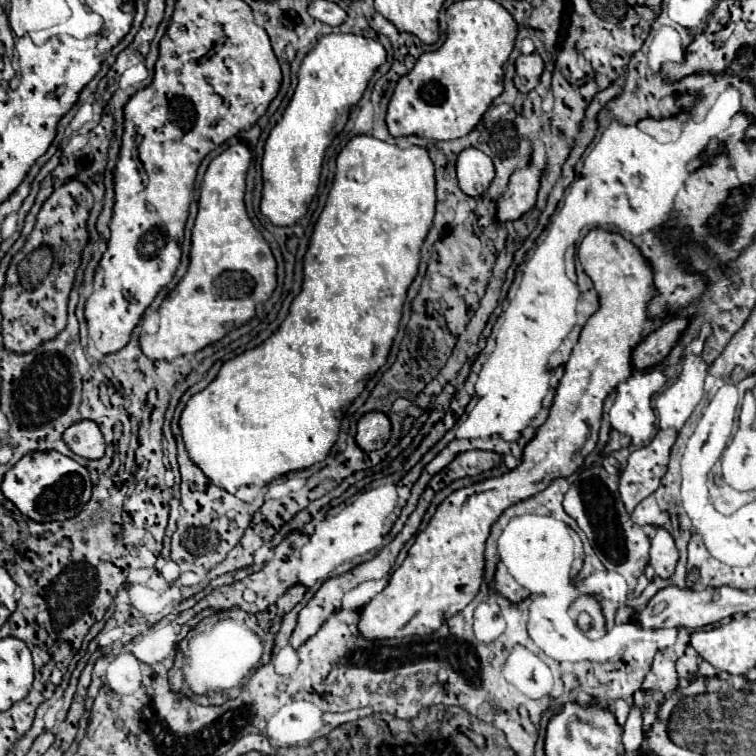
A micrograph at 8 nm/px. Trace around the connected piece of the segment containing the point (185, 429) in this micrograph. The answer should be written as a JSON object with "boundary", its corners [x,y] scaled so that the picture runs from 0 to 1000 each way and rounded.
{"boundary":[[[470,180],[448,201],[440,249],[435,254],[435,262],[433,262],[430,275],[427,275],[419,296],[417,296],[417,304],[414,304],[414,312],[411,312],[411,320],[409,320],[409,331],[403,336],[401,381],[398,381],[398,389],[388,397],[388,402],[382,407],[382,418],[369,431],[369,437],[358,447],[353,447],[345,458],[340,458],[335,463],[327,463],[327,466],[306,474],[303,479],[298,479],[292,484],[287,500],[269,519],[258,521],[247,532],[247,537],[239,548],[237,561],[239,561],[239,574],[242,574],[242,582],[245,582],[247,601],[253,603],[253,608],[269,622],[269,627],[284,643],[311,653],[316,648],[316,643],[329,643],[329,640],[351,643],[358,635],[364,635],[366,630],[409,619],[409,616],[414,616],[419,611],[427,611],[433,606],[438,590],[446,582],[454,545],[483,516],[485,505],[496,497],[496,492],[512,479],[515,463],[520,458],[520,447],[528,437],[530,407],[533,407],[533,399],[538,394],[538,384],[541,384],[546,368],[552,365],[552,354],[554,354],[554,344],[557,344],[557,325],[562,320],[565,307],[570,304],[573,286],[575,286],[575,222],[573,222],[573,214],[570,214],[562,196],[541,193],[541,196],[533,198],[533,196],[525,196],[522,190],[504,188],[493,180]]]}

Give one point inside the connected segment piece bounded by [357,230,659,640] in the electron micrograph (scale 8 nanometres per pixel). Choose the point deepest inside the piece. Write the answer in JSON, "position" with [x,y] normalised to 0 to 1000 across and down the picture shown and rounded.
{"position":[585,758]}

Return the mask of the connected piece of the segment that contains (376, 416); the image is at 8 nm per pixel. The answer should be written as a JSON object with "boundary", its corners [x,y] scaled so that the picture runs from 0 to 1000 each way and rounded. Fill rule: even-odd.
{"boundary":[[[485,545],[472,561],[472,587],[483,598],[501,595],[512,587],[517,574],[517,558],[507,545]]]}

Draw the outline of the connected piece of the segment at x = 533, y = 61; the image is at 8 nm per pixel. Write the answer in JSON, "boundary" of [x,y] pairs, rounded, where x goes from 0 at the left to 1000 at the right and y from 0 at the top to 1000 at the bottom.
{"boundary":[[[700,71],[700,74],[687,74],[684,82],[684,98],[681,98],[681,116],[687,122],[702,122],[710,111],[713,111],[713,103],[716,103],[716,95],[718,95],[718,79],[713,71]]]}

